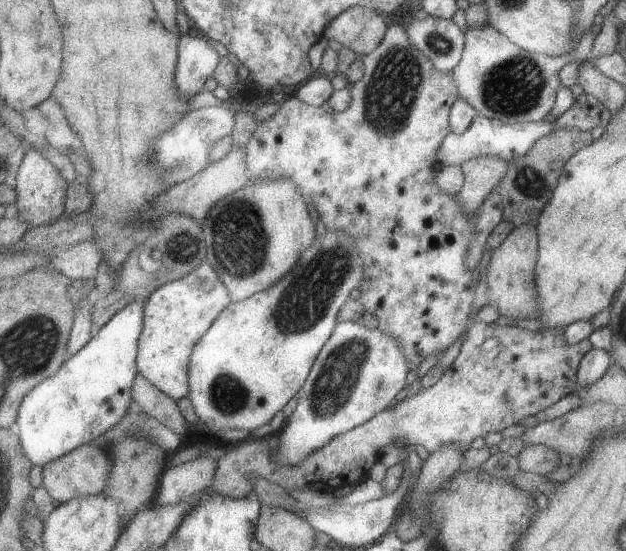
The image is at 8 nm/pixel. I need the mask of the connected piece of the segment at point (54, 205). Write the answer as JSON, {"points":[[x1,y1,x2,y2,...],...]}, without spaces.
{"points":[[26,150,22,159,21,165,16,169,16,206,20,220,28,222,30,229,36,226,52,226,66,213,69,183,64,179,62,172,40,152]]}

